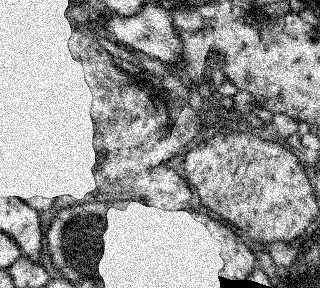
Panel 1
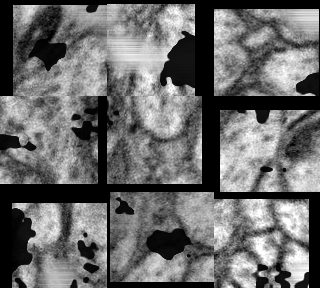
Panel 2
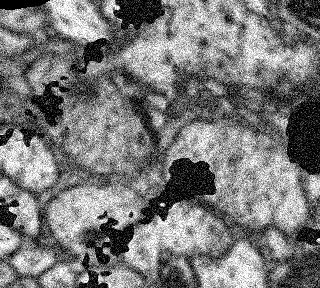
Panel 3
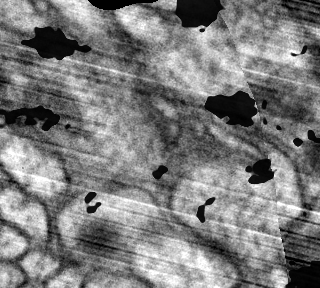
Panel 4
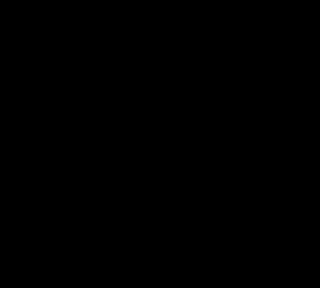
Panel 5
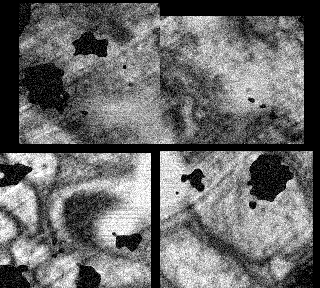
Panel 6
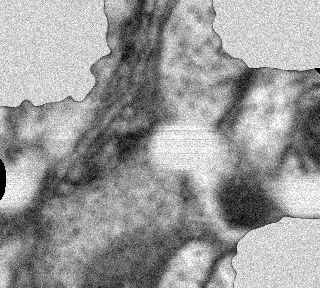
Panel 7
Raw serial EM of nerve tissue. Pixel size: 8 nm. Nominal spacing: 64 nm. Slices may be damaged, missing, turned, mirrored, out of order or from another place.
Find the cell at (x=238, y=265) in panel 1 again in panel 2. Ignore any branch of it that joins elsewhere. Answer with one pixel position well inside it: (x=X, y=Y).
(x=251, y=143)

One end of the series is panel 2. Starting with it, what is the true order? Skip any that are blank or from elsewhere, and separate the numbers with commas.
2, 3, 4, 7, 6, 1

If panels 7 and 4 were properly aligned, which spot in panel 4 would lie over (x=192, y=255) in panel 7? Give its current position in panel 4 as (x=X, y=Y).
(x=53, y=183)

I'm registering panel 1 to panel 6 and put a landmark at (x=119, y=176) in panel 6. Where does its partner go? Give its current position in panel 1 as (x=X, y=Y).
(x=111, y=200)

